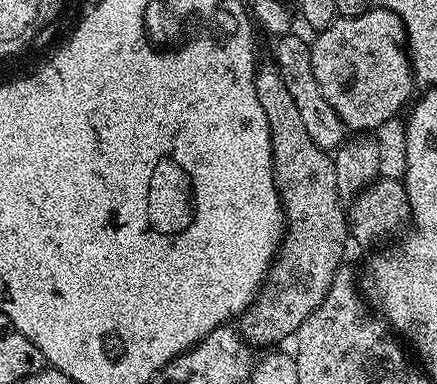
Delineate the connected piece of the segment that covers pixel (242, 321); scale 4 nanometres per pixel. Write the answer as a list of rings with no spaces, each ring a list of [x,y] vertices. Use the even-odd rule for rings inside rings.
[[[261,66],[255,77],[255,95],[266,113],[267,125],[270,127],[272,165],[275,171],[277,193],[281,197],[281,206],[286,220],[286,230],[282,244],[269,269],[268,276],[256,294],[251,306],[238,319],[238,332],[245,342],[261,349],[274,347],[276,343],[295,336],[302,323],[317,309],[327,291],[333,285],[334,275],[342,267],[342,257],[349,244],[347,210],[336,185],[336,169],[333,156],[318,147],[303,126],[302,115],[295,106],[294,99],[287,90],[285,81],[278,69],[273,66]]]

